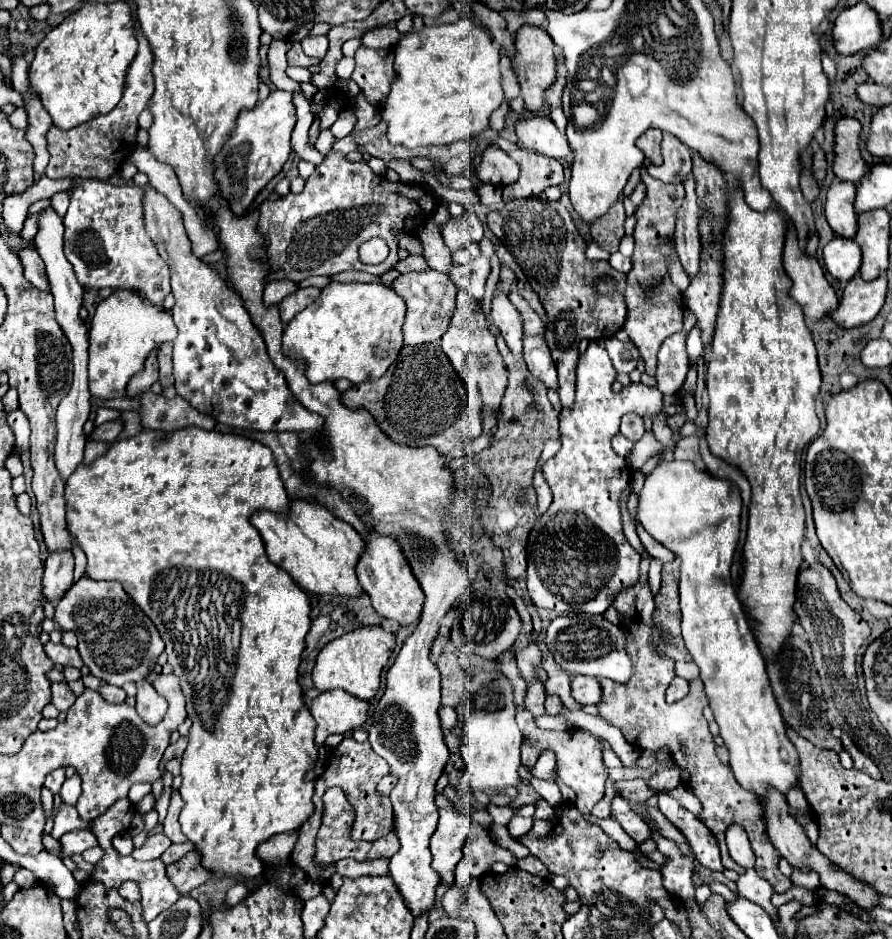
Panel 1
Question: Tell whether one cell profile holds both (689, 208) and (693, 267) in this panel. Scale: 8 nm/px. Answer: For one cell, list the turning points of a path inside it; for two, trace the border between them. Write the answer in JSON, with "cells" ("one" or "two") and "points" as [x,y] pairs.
{"cells":"one","points":[[690,238]]}

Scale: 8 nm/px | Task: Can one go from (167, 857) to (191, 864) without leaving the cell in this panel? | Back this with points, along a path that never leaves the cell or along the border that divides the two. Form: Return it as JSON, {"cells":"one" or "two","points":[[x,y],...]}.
{"cells":"two","points":[[166,866],[176,863],[187,853],[194,850]]}

